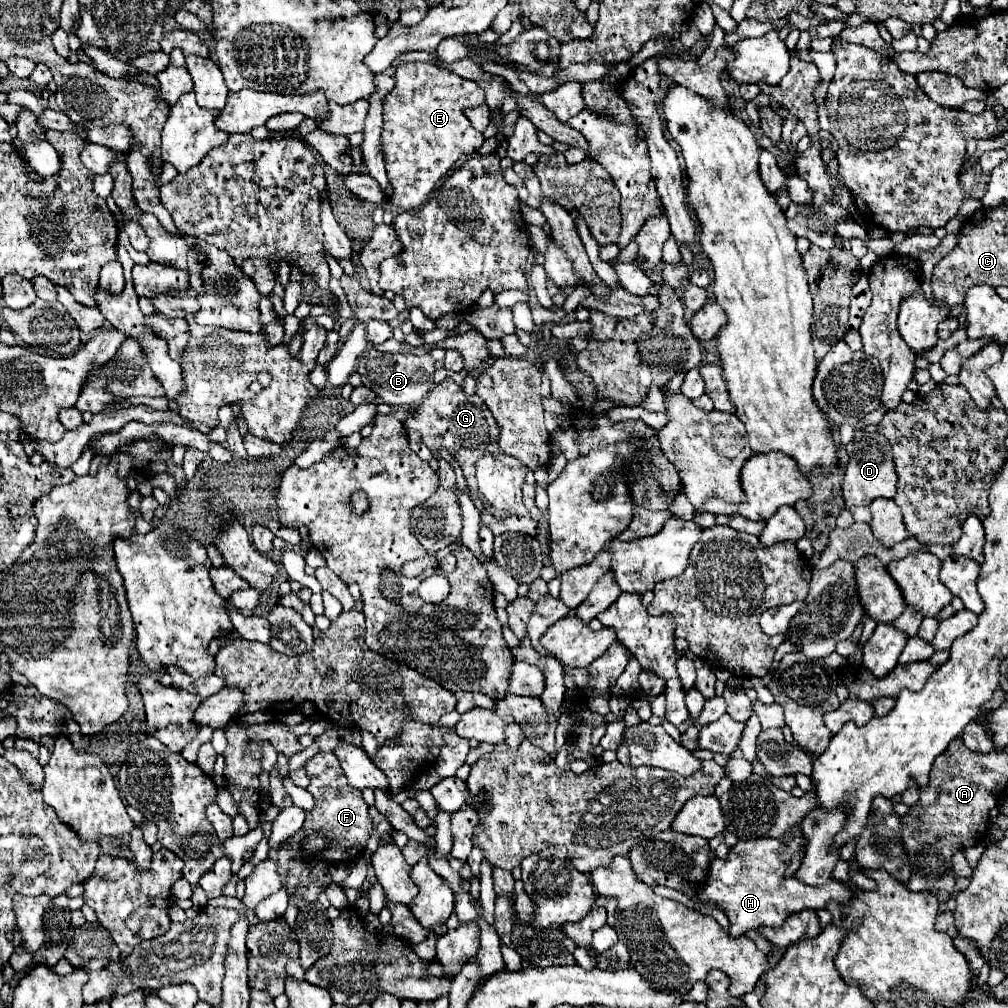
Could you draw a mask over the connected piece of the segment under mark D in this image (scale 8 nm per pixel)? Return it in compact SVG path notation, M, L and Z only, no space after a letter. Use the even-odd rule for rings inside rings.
M857 430L853 440L847 444L847 472L843 480L843 500L845 508L853 514L855 522L871 522L869 504L875 498L893 498L897 492L895 462L891 456L891 444L877 430Z

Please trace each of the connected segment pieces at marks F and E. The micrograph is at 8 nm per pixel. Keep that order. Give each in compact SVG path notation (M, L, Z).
M321 734L315 738L315 744L321 746L321 752L305 764L307 776L311 778L307 792L311 792L311 796L315 798L315 808L305 812L303 828L291 840L287 840L277 852L281 882L297 908L301 908L303 904L317 902L319 894L325 890L325 884L309 880L311 870L319 862L329 864L359 858L373 832L369 806L365 804L361 792L347 784L343 768L339 766L337 756L333 754L333 748L339 744L339 738L341 738L339 734Z
M433 62L399 64L395 78L397 84L383 104L381 152L389 184L395 190L391 202L403 210L415 210L457 160L477 152L485 142L483 134L465 116L467 108L485 102L485 94L473 80L441 70Z

